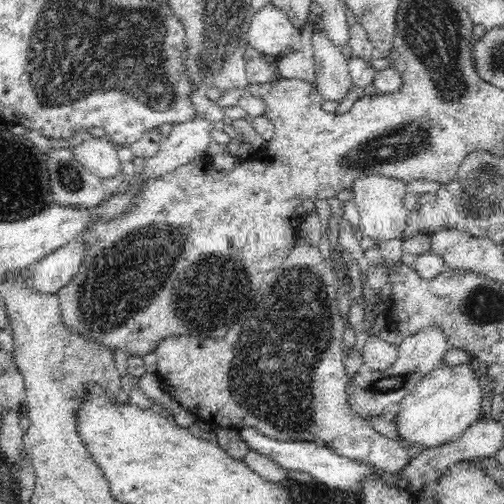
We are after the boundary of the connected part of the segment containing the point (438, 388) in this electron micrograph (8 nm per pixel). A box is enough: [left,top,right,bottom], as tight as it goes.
[395,363,486,450]

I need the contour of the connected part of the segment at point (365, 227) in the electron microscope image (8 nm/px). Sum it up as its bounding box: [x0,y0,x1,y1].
[352,175,410,242]

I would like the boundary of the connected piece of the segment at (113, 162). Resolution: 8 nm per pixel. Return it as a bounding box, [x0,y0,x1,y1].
[72,136,121,180]

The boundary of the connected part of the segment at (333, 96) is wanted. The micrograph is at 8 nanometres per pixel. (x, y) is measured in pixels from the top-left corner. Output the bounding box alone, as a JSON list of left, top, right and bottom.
[311,21,353,102]

